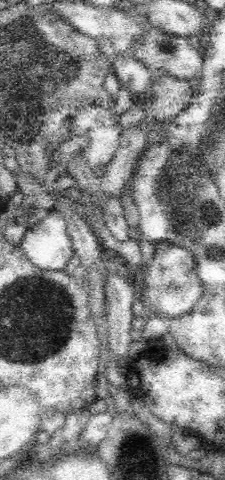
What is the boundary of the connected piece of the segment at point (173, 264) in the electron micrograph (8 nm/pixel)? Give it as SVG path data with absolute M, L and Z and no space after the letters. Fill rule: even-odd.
M167 242L156 243L153 257L143 268L141 298L146 314L169 320L181 317L191 311L203 293L204 285L196 272L195 260L184 247Z

